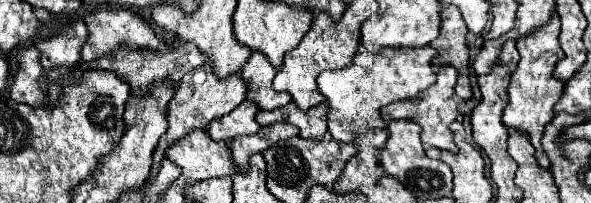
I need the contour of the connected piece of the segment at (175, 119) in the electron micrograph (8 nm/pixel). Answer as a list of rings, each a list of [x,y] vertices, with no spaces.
[[[202,64],[202,66],[198,66],[198,70],[190,70],[188,74],[184,74],[172,100],[168,102],[168,108],[166,108],[168,130],[160,138],[158,148],[154,152],[154,164],[152,164],[152,172],[150,172],[148,182],[152,182],[156,178],[156,174],[160,172],[162,160],[166,158],[166,150],[170,146],[174,146],[178,140],[182,140],[186,134],[190,134],[194,130],[206,132],[212,120],[222,118],[224,114],[234,110],[244,100],[244,92],[246,92],[246,86],[240,78],[230,78],[228,82],[220,82],[220,78],[216,78],[216,74],[212,74],[212,70],[208,70],[208,64]]]

